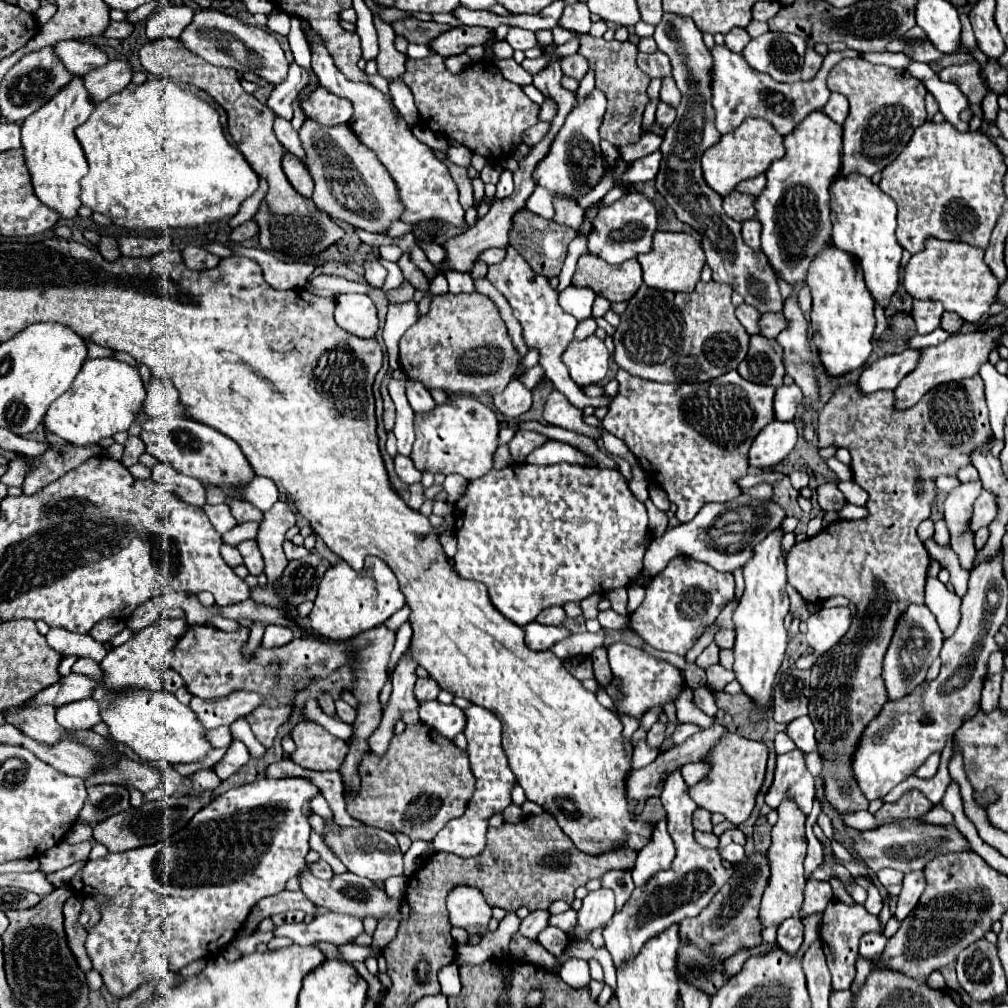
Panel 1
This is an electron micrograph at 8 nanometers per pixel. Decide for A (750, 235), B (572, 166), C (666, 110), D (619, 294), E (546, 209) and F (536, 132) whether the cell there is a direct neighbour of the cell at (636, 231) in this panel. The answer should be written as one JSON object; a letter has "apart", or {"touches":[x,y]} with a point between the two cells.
{"A":"apart","B":"apart","C":"apart","D":{"touches":[610,263]},"E":"apart","F":"apart"}

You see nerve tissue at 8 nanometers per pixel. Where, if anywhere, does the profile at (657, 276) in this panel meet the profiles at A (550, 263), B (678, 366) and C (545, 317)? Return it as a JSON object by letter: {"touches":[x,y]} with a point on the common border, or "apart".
{"A":"apart","B":{"touches":[671,290]},"C":"apart"}

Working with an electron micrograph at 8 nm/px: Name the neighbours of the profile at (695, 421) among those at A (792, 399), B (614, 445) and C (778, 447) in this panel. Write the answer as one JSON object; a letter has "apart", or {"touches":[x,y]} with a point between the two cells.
{"A":{"touches":[772,404]},"B":{"touches":[625,445]},"C":{"touches":[753,440]}}

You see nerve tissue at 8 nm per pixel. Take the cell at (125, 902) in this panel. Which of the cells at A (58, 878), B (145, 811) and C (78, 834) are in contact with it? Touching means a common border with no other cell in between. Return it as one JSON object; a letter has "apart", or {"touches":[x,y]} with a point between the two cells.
{"A":{"touches":[77,871]},"B":{"touches":[165,838]},"C":"apart"}

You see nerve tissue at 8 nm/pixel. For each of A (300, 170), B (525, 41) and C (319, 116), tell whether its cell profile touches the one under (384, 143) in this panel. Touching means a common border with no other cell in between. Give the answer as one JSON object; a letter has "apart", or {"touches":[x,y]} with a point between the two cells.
{"A":"apart","B":"apart","C":{"touches":[339,97]}}

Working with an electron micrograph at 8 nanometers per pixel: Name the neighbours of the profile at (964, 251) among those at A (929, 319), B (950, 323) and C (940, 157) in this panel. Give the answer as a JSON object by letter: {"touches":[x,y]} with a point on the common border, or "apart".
{"A":{"touches":[931,300]},"B":{"touches":[957,313]},"C":{"touches":[948,240]}}

